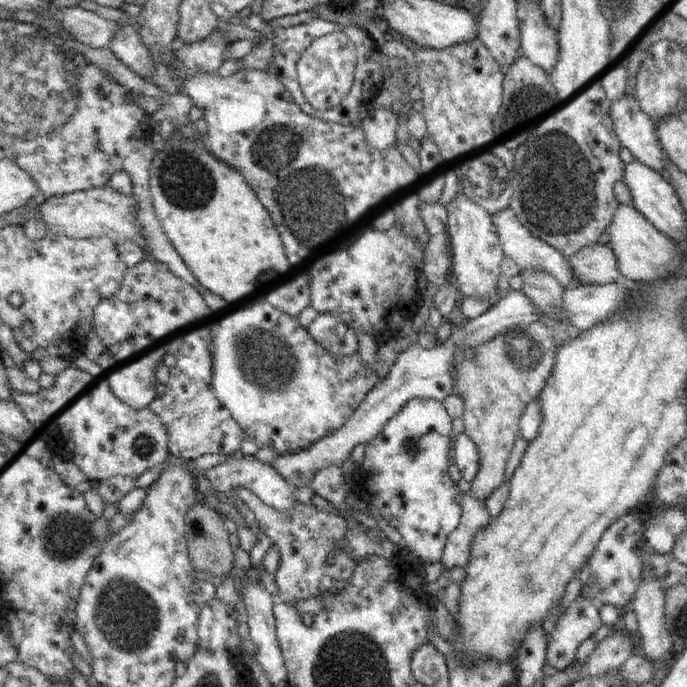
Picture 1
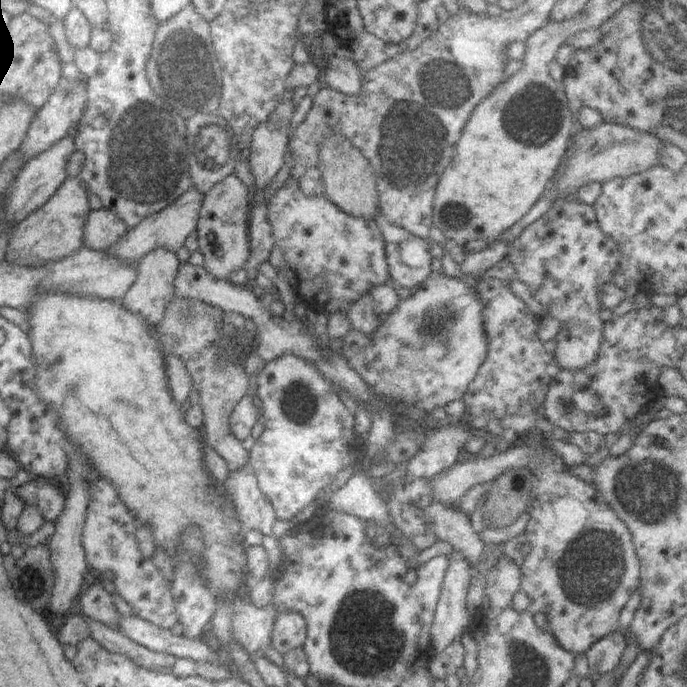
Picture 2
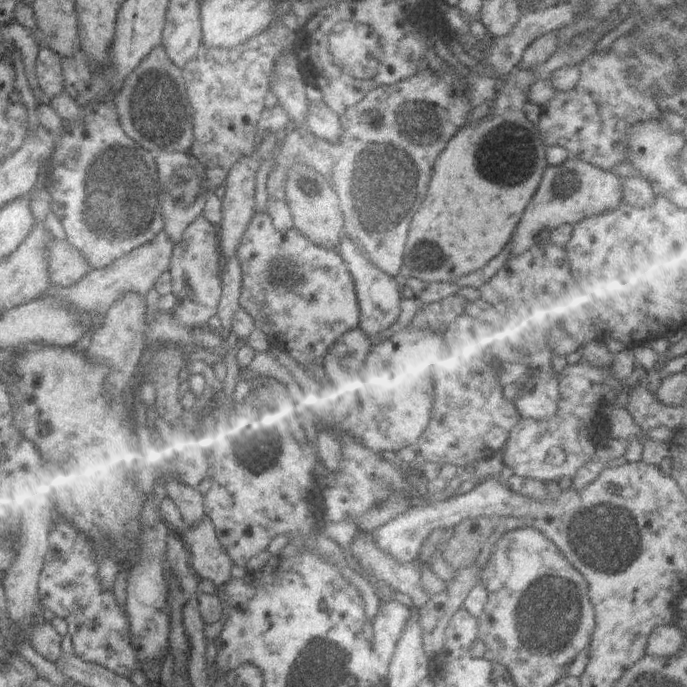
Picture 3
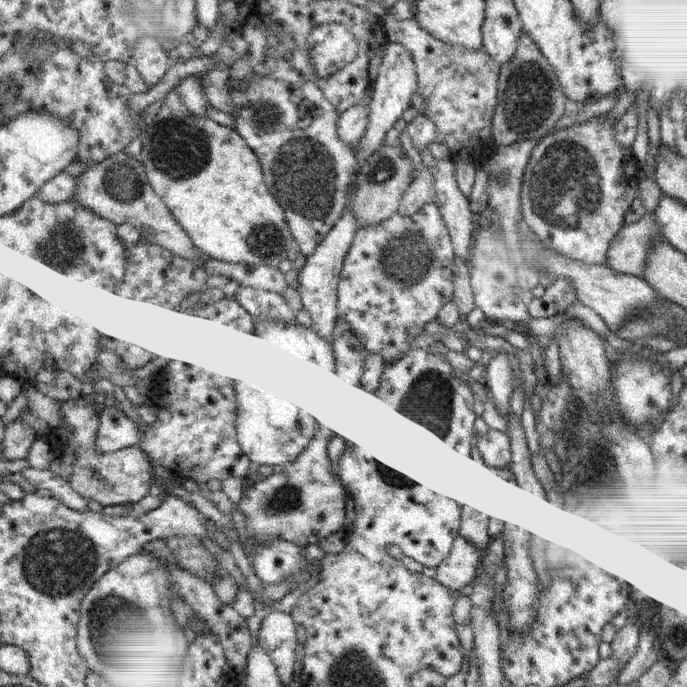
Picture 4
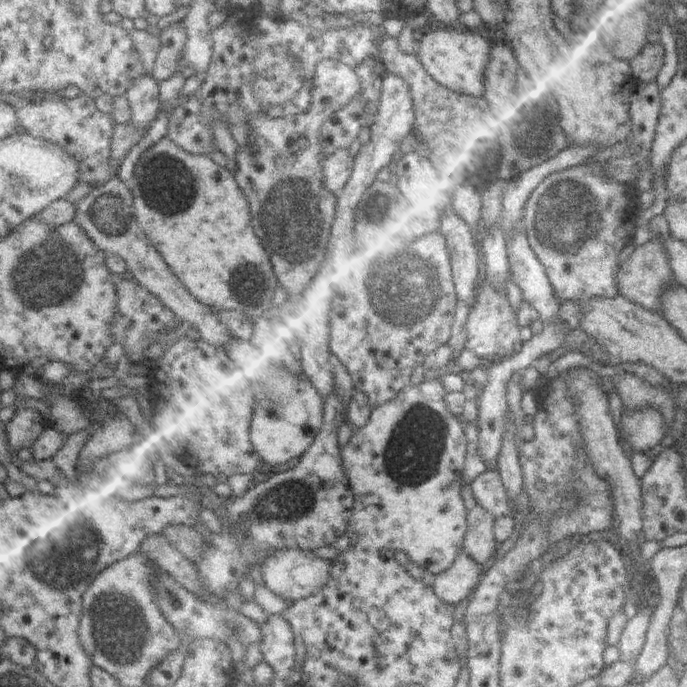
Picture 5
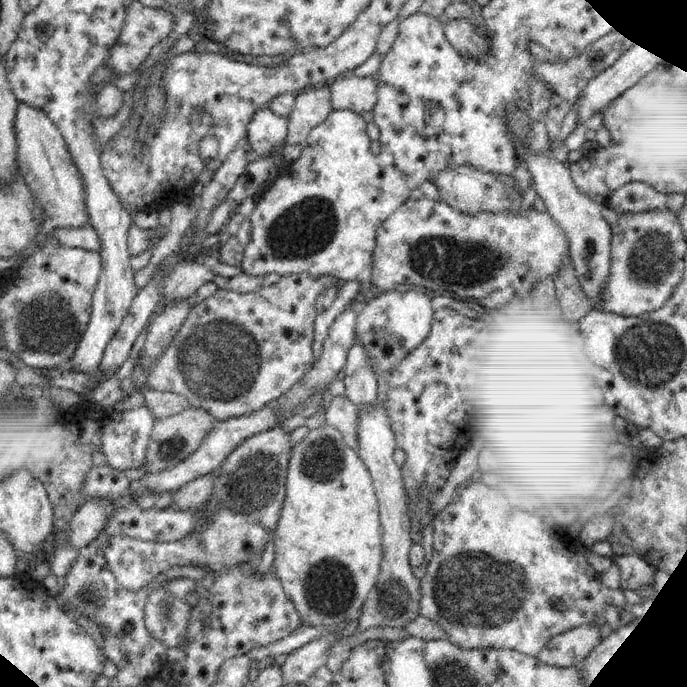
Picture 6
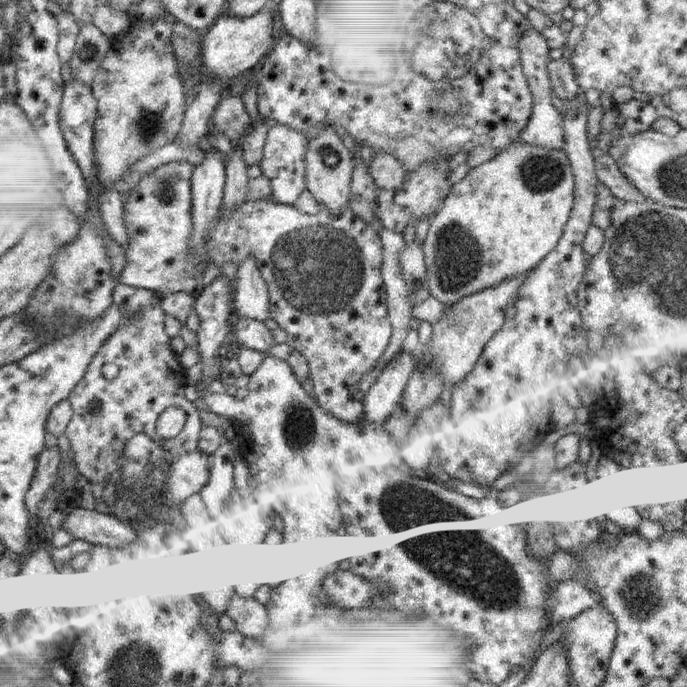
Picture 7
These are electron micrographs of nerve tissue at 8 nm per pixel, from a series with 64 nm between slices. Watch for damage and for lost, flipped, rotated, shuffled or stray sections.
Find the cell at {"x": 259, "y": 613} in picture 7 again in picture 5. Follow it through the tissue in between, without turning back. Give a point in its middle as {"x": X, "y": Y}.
{"x": 457, "y": 584}

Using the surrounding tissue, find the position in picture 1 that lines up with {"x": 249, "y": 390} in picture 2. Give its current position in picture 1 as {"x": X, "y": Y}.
{"x": 463, "y": 430}

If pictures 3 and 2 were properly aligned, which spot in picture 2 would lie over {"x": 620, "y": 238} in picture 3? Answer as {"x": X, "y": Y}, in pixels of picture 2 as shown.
{"x": 648, "y": 197}

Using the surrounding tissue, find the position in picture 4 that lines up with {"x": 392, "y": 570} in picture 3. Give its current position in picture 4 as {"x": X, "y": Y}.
{"x": 276, "y": 583}

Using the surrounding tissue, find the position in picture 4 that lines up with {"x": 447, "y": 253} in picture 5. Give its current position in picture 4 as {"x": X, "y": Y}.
{"x": 446, "y": 223}

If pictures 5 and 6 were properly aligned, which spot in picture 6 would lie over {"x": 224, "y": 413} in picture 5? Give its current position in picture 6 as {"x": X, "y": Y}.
{"x": 436, "y": 367}

